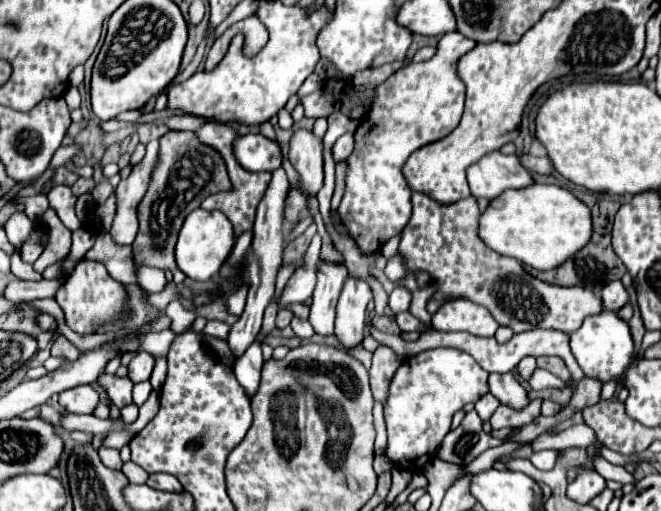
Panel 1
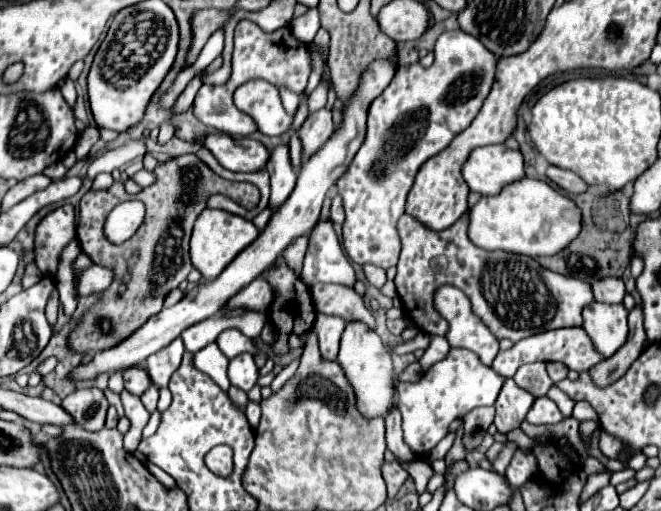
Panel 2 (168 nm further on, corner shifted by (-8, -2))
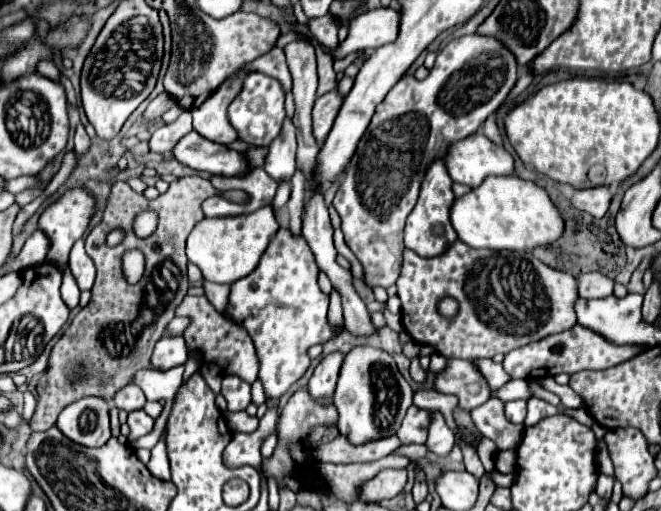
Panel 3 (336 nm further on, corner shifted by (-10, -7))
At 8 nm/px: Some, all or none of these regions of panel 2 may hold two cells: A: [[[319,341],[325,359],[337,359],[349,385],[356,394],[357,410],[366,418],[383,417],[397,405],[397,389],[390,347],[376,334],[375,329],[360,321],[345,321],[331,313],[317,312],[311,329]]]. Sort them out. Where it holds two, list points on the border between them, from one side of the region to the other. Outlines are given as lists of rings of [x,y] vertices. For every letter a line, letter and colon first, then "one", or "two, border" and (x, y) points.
A: two, border (346, 321), (338, 343), (337, 358)

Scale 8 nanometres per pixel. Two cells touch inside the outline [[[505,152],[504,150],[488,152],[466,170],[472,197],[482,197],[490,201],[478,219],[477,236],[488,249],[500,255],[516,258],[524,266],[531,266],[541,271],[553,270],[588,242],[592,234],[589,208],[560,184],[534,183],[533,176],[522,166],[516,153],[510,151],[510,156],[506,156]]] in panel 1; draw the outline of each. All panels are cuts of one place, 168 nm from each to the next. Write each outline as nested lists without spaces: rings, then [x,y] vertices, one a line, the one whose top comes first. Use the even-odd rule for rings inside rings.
[[[493,150],[484,154],[475,164],[468,166],[466,176],[472,197],[494,200],[504,190],[526,188],[534,183],[533,176],[522,166],[516,153],[510,151],[510,156],[506,156],[505,152],[504,150]]]
[[[536,184],[504,190],[489,200],[477,225],[480,240],[500,255],[516,258],[536,270],[553,270],[578,252],[592,234],[589,208],[560,184]]]

